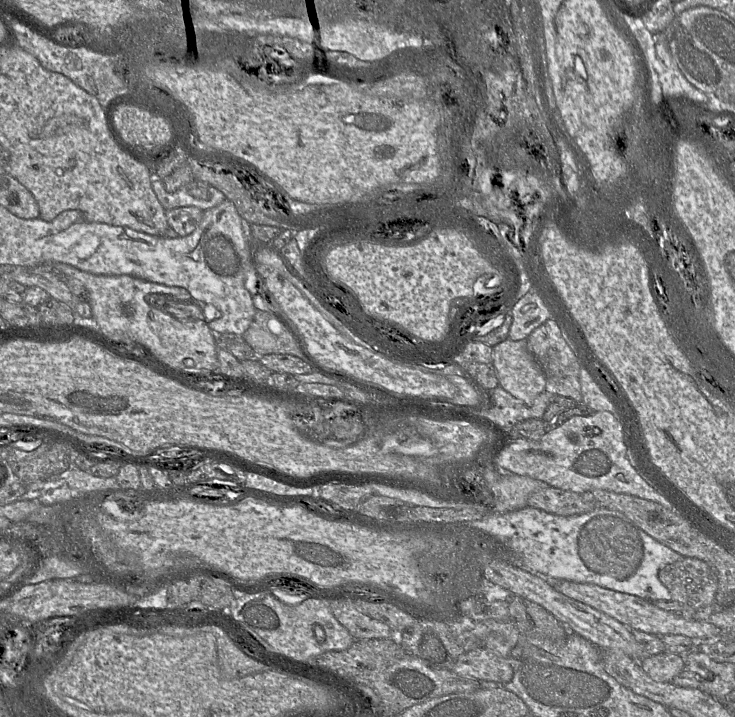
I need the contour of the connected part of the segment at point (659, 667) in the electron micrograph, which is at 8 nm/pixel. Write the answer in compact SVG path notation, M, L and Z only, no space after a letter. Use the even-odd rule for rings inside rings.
M662 652L641 658L639 664L643 671L657 682L672 682L685 667L684 656Z

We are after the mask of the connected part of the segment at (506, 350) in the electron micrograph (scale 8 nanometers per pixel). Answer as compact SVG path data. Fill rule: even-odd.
M507 338L493 348L493 366L499 385L513 397L523 401L527 406L531 406L535 398L545 391L545 374L528 350L527 340L513 341Z

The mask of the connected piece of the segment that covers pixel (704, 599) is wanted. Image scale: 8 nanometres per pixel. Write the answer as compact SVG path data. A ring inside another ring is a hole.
M684 557L660 568L658 578L671 594L668 601L652 601L660 609L695 612L701 607L714 604L718 578L714 569L705 561Z

